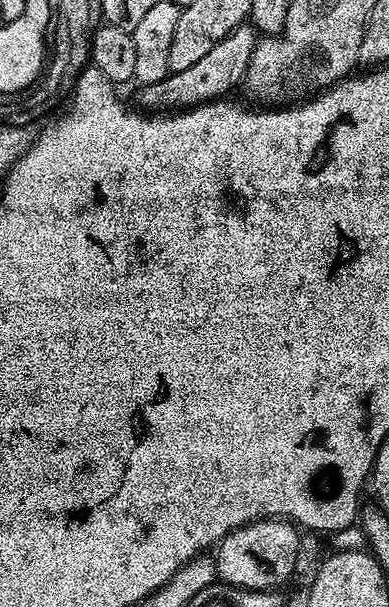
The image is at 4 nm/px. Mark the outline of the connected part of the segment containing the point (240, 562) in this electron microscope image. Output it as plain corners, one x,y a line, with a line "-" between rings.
259,519
255,523
247,523
235,531
230,531
217,544
213,555
216,576
222,582
230,583
232,587
244,587
246,591
275,591
294,575
294,558
297,556
300,536
296,524
286,519

